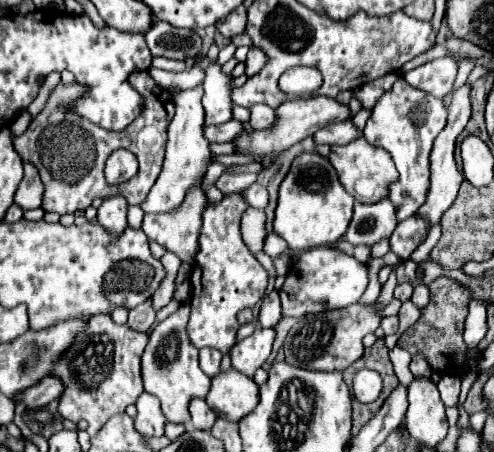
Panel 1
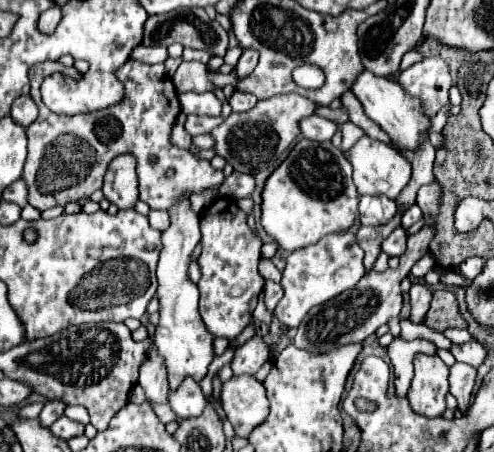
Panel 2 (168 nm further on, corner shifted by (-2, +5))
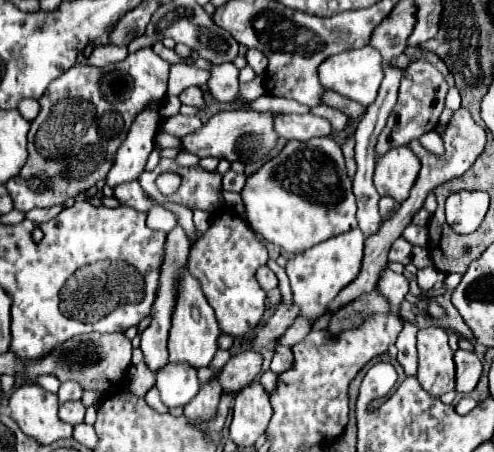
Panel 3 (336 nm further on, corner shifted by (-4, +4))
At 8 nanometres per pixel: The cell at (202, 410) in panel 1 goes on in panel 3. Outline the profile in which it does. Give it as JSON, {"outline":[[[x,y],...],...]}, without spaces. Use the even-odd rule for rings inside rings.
{"outline":[[[168,362],[156,374],[156,388],[160,390],[162,402],[168,408],[186,406],[198,392],[198,376],[190,364],[172,364]]]}

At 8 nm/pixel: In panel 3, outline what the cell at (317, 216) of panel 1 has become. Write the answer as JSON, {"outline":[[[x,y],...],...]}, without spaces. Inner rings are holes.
{"outline":[[[312,138],[308,142],[290,140],[276,158],[268,160],[258,172],[246,178],[240,196],[244,202],[244,220],[252,228],[252,232],[260,234],[262,240],[276,244],[292,254],[304,252],[332,236],[354,230],[358,226],[352,180],[346,174],[342,150],[332,138]]]}

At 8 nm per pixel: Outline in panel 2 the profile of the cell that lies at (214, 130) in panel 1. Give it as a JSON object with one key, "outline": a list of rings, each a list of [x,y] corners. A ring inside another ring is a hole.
{"outline":[[[188,115],[186,119],[186,131],[196,137],[196,135],[202,135],[202,133],[210,133],[214,131],[214,127],[218,127],[220,123],[224,121],[224,117],[200,117],[200,115]]]}

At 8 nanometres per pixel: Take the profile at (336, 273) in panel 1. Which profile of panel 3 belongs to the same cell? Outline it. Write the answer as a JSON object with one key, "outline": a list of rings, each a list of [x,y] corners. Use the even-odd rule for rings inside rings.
{"outline":[[[354,228],[352,232],[334,236],[332,240],[326,240],[324,244],[318,244],[316,248],[310,248],[308,252],[300,252],[288,260],[286,274],[290,278],[294,304],[300,306],[302,316],[308,316],[314,320],[322,316],[328,304],[336,298],[336,294],[356,278],[362,264],[364,240],[366,240],[364,234],[358,228]]]}

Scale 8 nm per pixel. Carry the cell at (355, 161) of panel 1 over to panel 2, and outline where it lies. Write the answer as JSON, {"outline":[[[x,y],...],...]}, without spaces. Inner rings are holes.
{"outline":[[[368,135],[360,137],[358,143],[354,143],[348,151],[344,151],[344,155],[352,163],[354,185],[360,195],[386,195],[390,199],[396,199],[398,193],[410,181],[410,173],[412,173],[410,161],[406,157],[402,157],[394,147],[390,147],[382,141],[370,139]]]}

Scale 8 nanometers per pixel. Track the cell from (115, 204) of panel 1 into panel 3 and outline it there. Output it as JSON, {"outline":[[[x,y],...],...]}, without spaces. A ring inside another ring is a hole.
{"outline":[[[160,102],[148,104],[148,108],[144,108],[144,112],[136,116],[124,144],[116,152],[112,170],[108,172],[106,184],[110,188],[122,182],[132,182],[144,172],[148,156],[154,150],[158,120],[160,120]]]}

